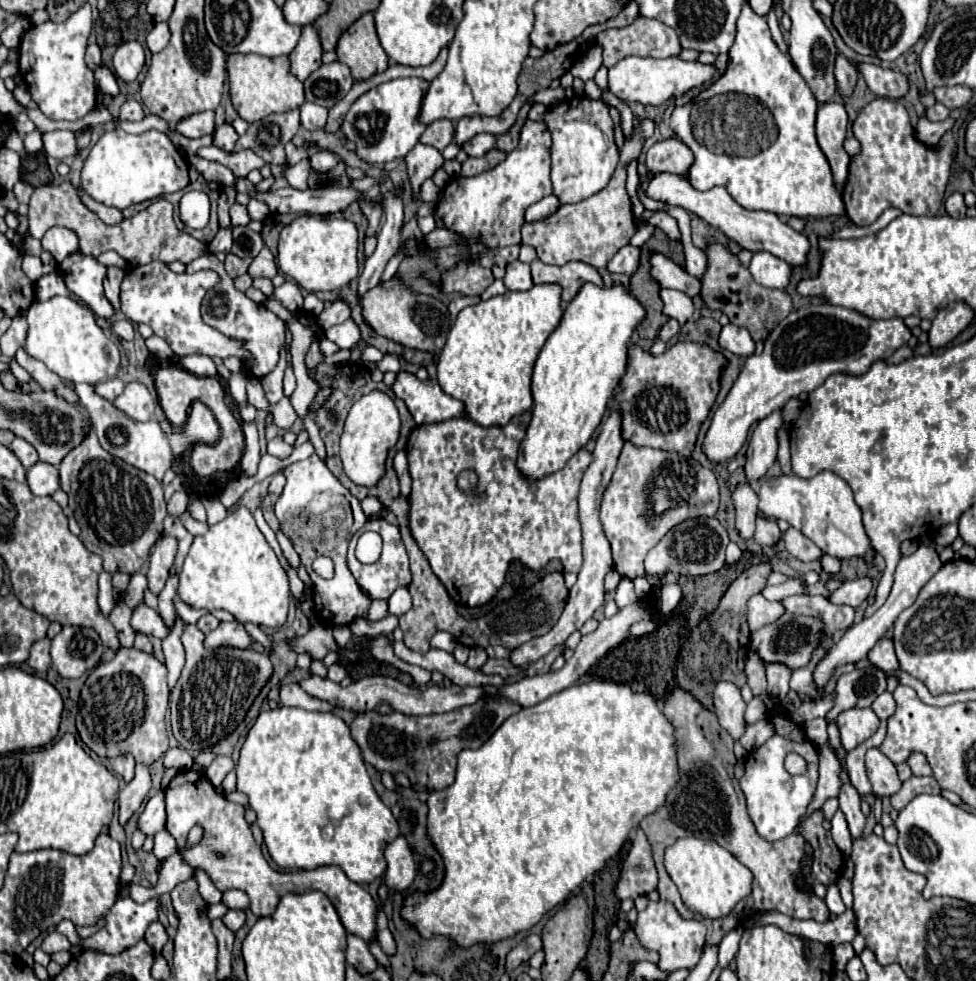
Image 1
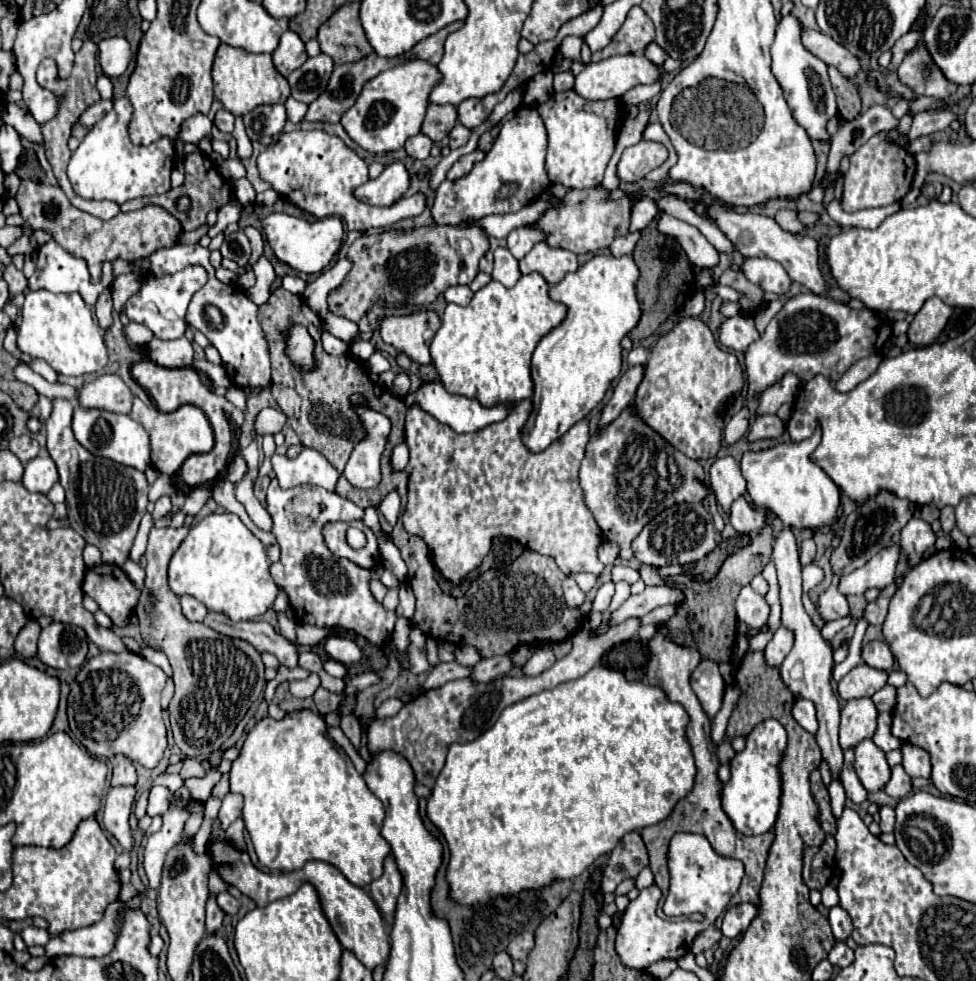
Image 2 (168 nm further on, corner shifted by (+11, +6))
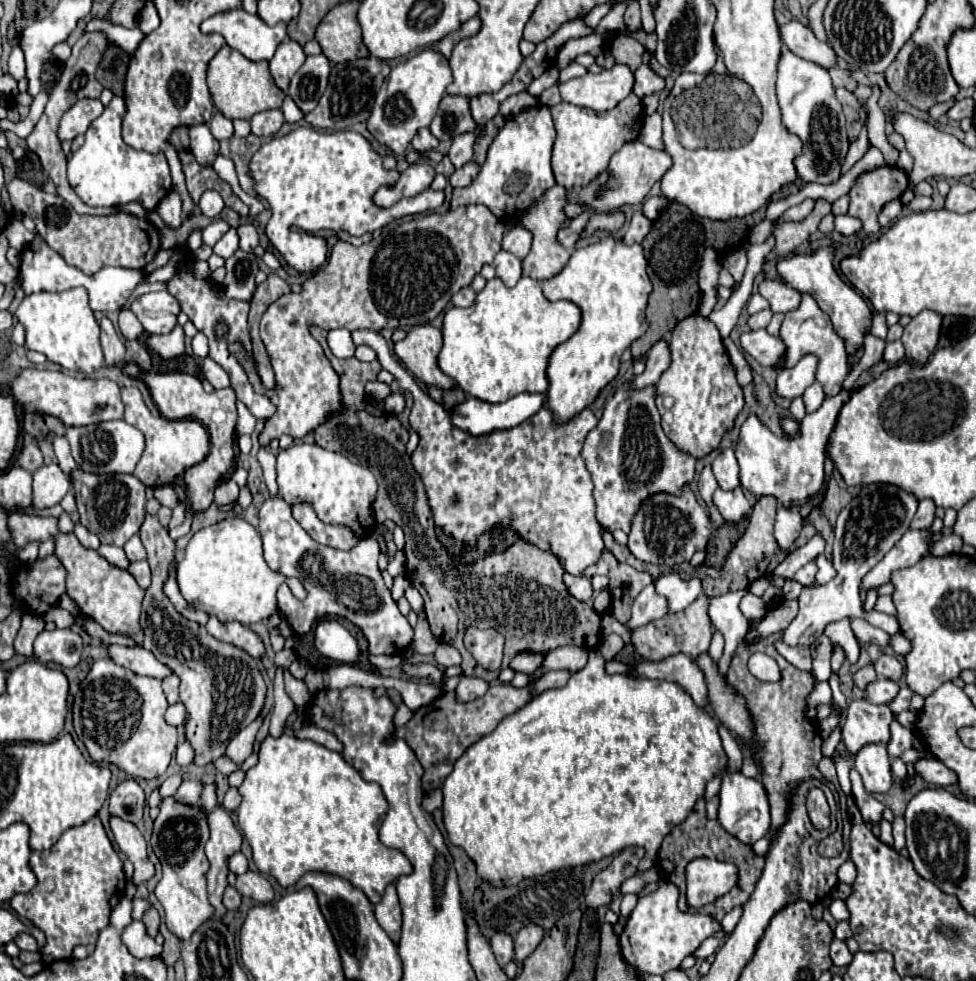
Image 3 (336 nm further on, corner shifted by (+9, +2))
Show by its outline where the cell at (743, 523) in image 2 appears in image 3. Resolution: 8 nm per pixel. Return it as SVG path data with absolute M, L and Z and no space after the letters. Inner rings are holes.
M717 489L713 493L713 505L719 509L723 519L731 521L731 523L737 523L745 515L751 513L751 505L747 503L747 499L745 499L741 489L731 489L731 491Z

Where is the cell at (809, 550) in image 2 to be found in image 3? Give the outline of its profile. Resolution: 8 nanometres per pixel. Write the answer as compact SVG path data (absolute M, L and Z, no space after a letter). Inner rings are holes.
M811 561L811 563L807 563L805 567L801 567L797 573L795 573L795 581L799 581L803 587L811 587L811 585L815 585L815 573L817 573L817 565L815 565L815 561Z

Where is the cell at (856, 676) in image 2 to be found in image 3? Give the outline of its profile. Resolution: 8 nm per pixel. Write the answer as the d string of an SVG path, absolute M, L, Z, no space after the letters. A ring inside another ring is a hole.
M877 679L875 683L871 683L865 691L867 701L871 703L891 703L899 693L899 685L895 681L887 681L887 679Z

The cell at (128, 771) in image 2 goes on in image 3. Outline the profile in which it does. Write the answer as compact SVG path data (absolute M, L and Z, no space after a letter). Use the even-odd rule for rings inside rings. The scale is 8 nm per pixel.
M135 779L123 781L109 797L109 815L137 825L143 819L145 793Z

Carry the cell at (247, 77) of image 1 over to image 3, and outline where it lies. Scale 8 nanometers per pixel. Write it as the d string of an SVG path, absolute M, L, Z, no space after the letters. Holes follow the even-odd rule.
M221 47L219 53L211 59L207 69L207 85L211 91L211 99L215 107L227 117L227 119L251 119L259 111L267 109L279 109L285 93L275 85L269 63L267 61L249 61L239 51L231 47Z

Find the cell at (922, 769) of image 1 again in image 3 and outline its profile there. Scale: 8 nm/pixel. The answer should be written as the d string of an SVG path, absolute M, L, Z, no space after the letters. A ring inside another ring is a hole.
M919 759L915 763L917 767L917 773L927 779L929 783L933 785L939 785L939 787L945 787L945 785L953 785L957 781L955 773L951 773L951 769L947 769L941 761L937 759Z

